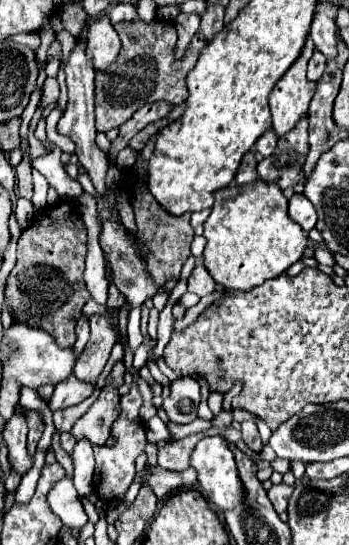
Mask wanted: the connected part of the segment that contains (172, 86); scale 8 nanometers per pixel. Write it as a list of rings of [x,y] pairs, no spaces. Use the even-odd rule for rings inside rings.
[[[122,21],[116,23],[116,33],[120,35],[122,49],[118,55],[118,61],[114,61],[106,71],[96,73],[94,77],[94,91],[96,91],[96,131],[106,133],[108,129],[116,129],[122,123],[126,123],[136,109],[140,109],[146,103],[166,101],[172,107],[186,101],[186,75],[196,65],[200,49],[206,47],[206,41],[210,41],[216,33],[200,33],[200,37],[192,39],[192,45],[188,47],[188,53],[182,61],[174,59],[174,47],[176,47],[176,29],[170,21]]]

